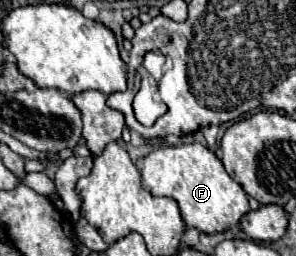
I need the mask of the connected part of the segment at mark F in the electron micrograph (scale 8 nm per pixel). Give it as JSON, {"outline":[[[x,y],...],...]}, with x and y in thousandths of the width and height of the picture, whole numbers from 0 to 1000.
{"outline":[[[682,559],[534,574],[500,598],[480,652],[480,730],[514,762],[595,777],[622,871],[682,910],[764,902],[804,879],[811,848],[845,824],[831,746],[764,676],[750,629]]]}

